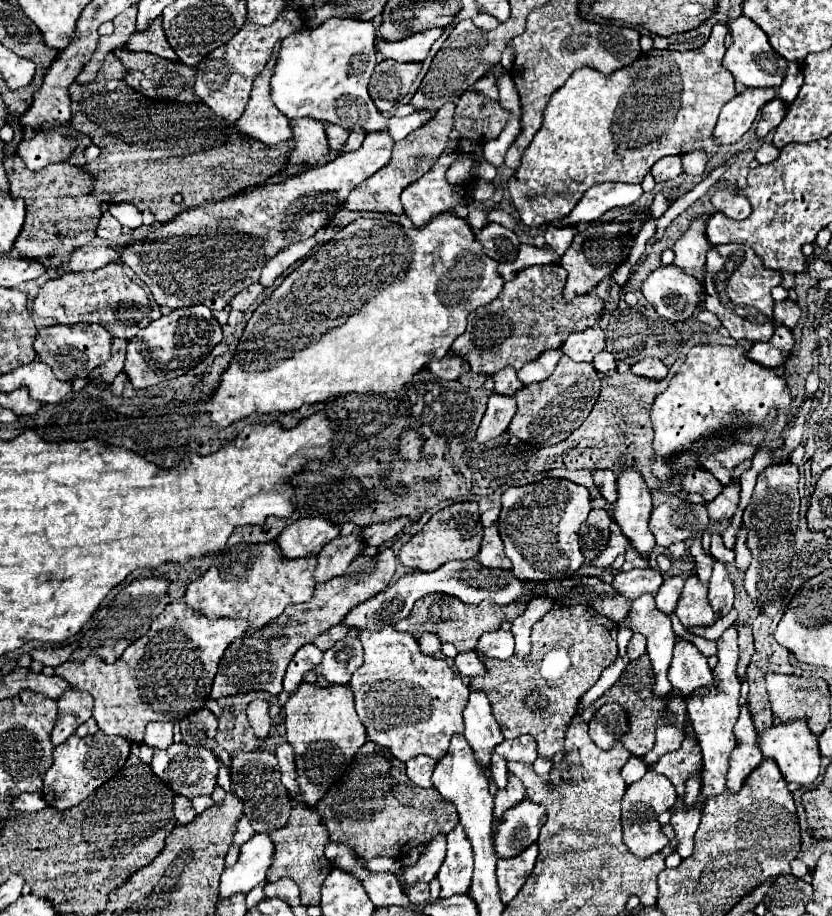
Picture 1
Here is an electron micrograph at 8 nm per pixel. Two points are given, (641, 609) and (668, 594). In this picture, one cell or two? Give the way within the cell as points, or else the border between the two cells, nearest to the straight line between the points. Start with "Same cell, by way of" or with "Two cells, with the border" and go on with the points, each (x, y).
Two cells, with the border (654, 595), (655, 605), (658, 607), (658, 610), (660, 610), (660, 612), (664, 612), (664, 614), (670, 615)

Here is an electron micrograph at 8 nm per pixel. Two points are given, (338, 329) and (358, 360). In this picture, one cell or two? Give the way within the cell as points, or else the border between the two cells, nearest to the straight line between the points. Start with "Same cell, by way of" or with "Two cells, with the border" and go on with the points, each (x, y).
Same cell, by way of (349, 344)

